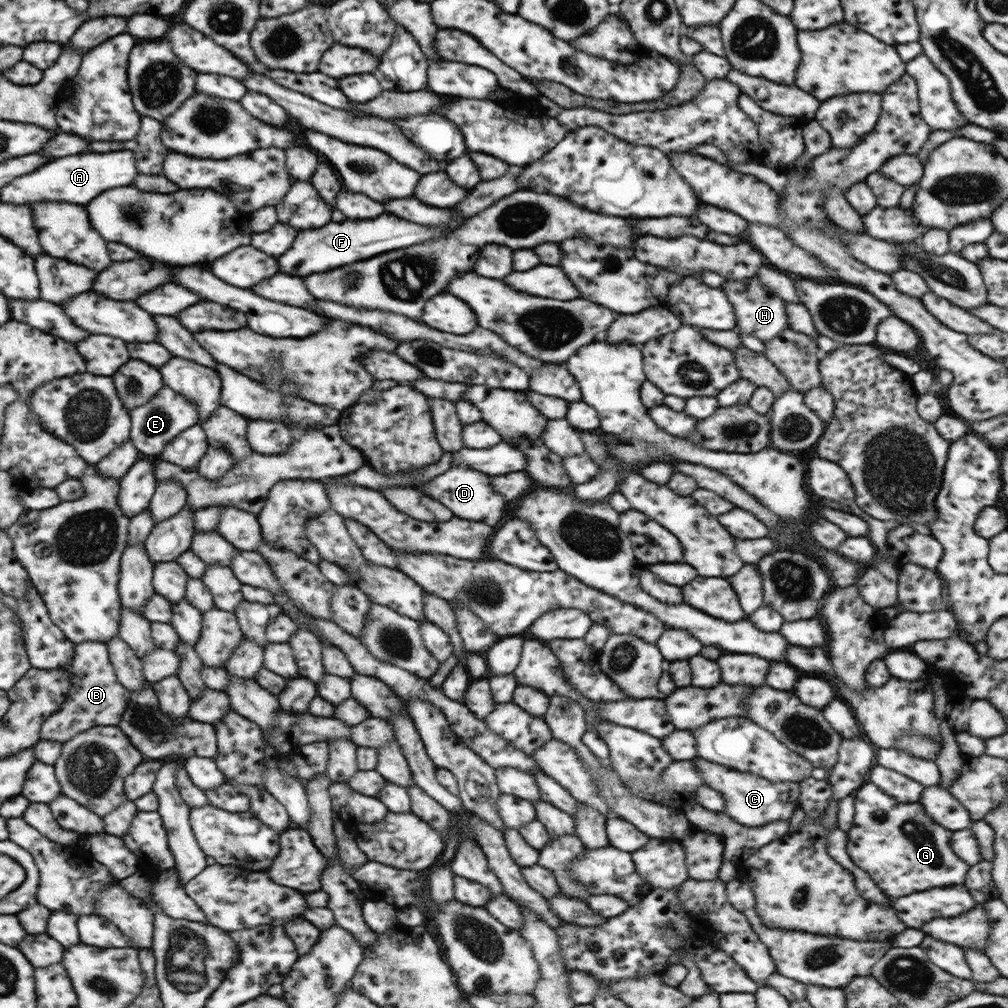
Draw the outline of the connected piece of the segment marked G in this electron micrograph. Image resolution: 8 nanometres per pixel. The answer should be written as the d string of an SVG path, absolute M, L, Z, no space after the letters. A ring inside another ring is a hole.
M870 782L856 791L854 798L855 813L852 828L847 832L847 851L852 862L865 870L886 896L895 900L914 892L963 884L971 866L954 854L950 846L953 832L932 820L920 801L898 802Z

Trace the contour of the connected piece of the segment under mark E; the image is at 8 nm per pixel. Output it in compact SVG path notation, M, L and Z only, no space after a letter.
M169 386L162 387L145 405L133 408L131 416L132 434L129 436L130 441L139 452L142 452L146 457L155 459L178 436L179 432L199 424L199 408Z

